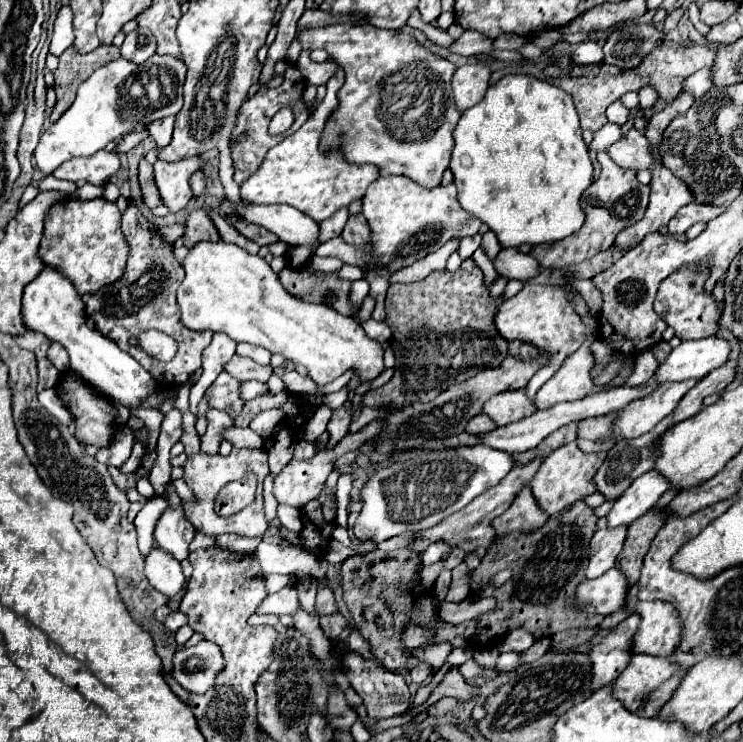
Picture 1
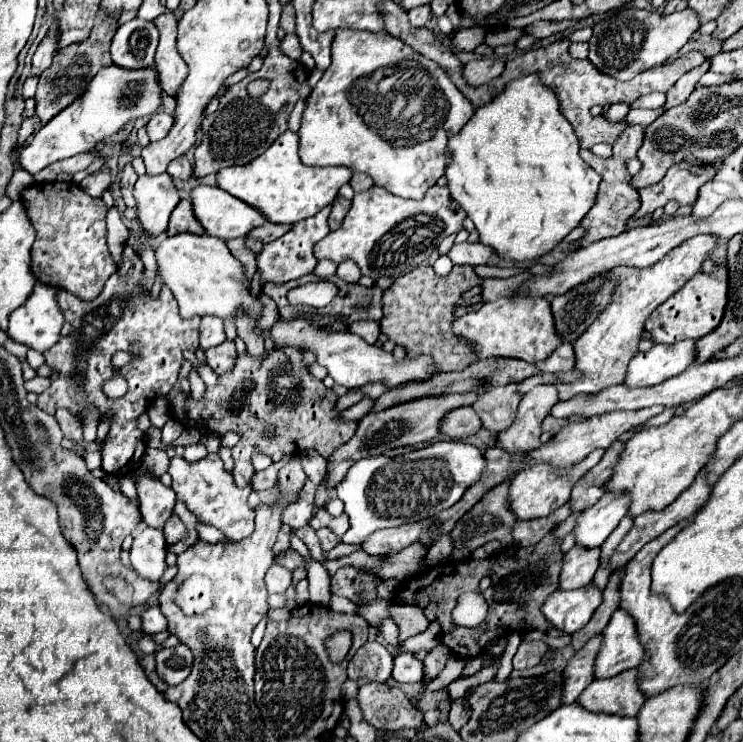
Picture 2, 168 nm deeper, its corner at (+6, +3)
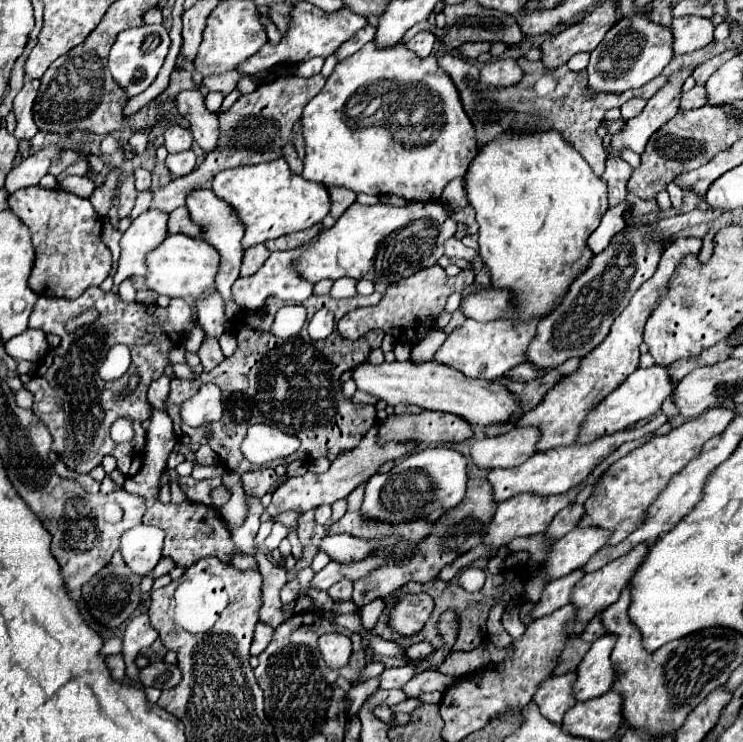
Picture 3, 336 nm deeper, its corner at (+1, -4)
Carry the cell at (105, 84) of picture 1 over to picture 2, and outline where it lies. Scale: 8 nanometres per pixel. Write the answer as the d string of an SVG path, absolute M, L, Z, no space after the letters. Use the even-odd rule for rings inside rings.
M116 66L102 68L96 78L88 84L84 96L80 96L74 104L64 108L60 114L56 114L46 126L42 126L32 142L22 148L20 152L20 166L36 174L42 168L50 166L52 162L76 156L80 152L88 152L96 146L96 142L110 138L116 134L124 124L132 118L140 116L152 116L160 104L160 86L156 80L156 70L146 68L146 70L124 70ZM134 86L134 98L130 100L130 88Z

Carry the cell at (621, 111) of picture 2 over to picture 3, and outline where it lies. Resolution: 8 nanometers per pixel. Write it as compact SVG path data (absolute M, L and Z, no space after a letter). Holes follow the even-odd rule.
M631 99L627 101L623 107L621 107L621 113L623 113L623 119L631 119L631 117L637 117L641 113L641 109L645 107L645 99Z

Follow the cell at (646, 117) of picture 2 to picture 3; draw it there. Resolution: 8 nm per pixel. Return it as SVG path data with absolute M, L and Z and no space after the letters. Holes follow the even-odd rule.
M695 85L691 91L681 95L681 105L679 111L687 111L687 109L697 109L707 101L707 91L701 85Z

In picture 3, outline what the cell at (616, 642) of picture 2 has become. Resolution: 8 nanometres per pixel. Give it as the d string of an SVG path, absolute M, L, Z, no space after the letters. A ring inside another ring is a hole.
M607 633L597 639L587 651L585 659L577 667L577 701L587 701L607 693L615 681L615 667L611 663L611 651L617 643L615 633Z

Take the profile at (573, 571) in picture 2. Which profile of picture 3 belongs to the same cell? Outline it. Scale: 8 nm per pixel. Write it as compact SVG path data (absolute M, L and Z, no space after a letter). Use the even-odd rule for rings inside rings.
M575 569L569 575L563 575L559 579L553 579L547 589L543 591L537 607L533 609L533 619L539 619L543 615L549 615L553 611L557 611L559 607L567 605L573 593L573 587L581 581L581 577L585 575L583 569Z

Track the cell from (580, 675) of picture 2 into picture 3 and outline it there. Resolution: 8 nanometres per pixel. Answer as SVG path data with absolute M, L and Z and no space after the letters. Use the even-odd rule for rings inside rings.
M565 673L553 679L547 679L547 683L541 683L541 689L533 695L533 701L539 705L541 715L547 719L553 719L555 723L563 721L563 715L577 703L575 699L575 681L577 673Z

